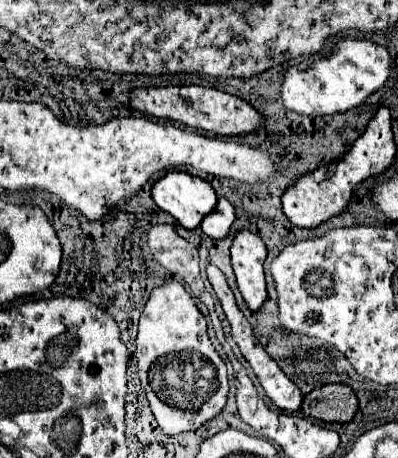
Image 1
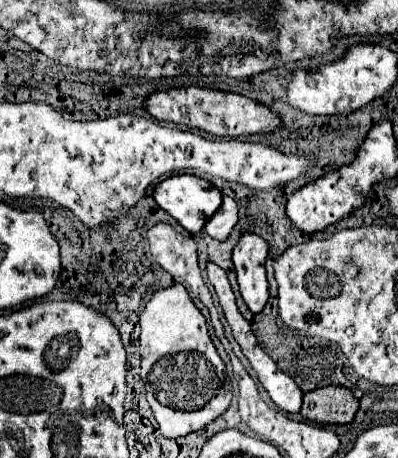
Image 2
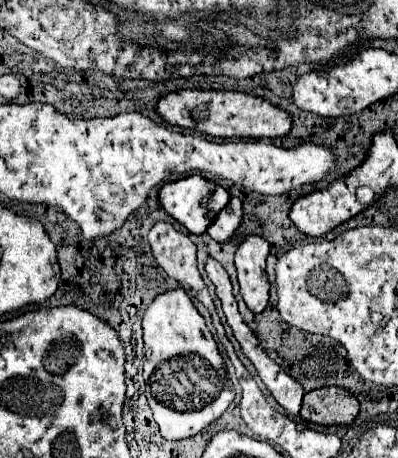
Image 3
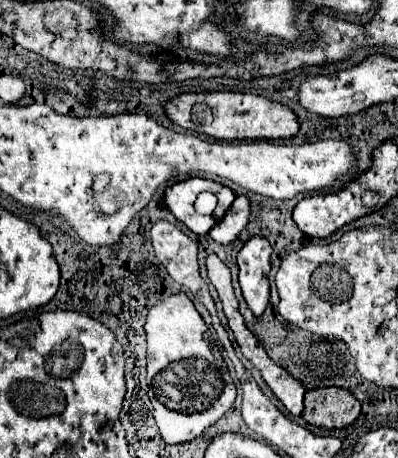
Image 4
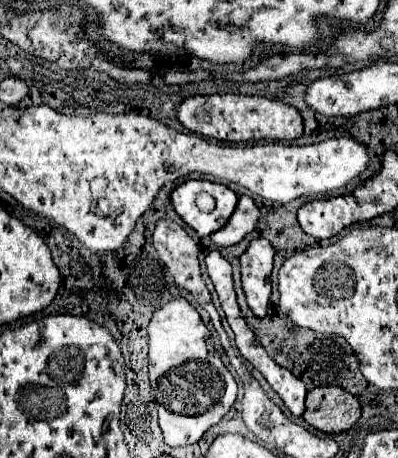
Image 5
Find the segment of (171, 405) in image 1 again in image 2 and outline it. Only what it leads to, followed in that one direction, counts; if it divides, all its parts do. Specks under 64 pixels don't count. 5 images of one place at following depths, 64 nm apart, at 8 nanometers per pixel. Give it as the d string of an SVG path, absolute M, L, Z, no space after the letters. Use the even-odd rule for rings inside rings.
M172 284L168 288L156 290L150 302L146 304L144 312L140 314L140 378L146 386L146 398L154 412L154 418L160 424L160 432L166 438L180 438L190 432L196 432L216 420L220 414L226 412L232 388L226 378L226 366L218 356L206 326L206 318L194 306L192 298L188 296L182 284Z

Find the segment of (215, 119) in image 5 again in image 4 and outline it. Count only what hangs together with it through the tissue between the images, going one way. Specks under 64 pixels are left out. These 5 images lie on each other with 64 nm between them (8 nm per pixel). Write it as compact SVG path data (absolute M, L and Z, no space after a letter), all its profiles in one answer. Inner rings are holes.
M242 92L180 94L166 102L164 112L172 124L178 124L184 130L202 132L218 140L276 140L292 138L298 132L298 118L290 108L268 98Z

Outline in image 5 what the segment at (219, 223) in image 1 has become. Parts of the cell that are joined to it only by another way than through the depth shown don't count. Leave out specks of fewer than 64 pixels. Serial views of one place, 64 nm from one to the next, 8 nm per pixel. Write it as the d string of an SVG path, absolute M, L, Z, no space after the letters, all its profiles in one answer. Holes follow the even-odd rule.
M240 196L238 204L236 204L236 210L230 216L228 224L224 224L224 228L220 228L214 234L210 234L212 242L216 246L238 244L248 232L252 232L256 228L258 216L260 216L260 212L258 212L254 200L250 196Z

